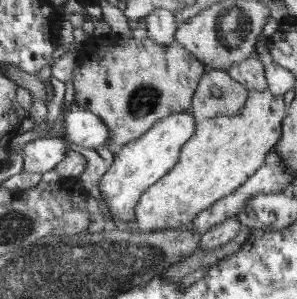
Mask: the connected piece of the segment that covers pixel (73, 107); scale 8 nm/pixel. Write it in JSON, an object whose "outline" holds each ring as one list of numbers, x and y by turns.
{"outline":[[74,102,65,108,63,119,64,138,75,145,93,151,108,148,111,142,111,128,94,112]]}

